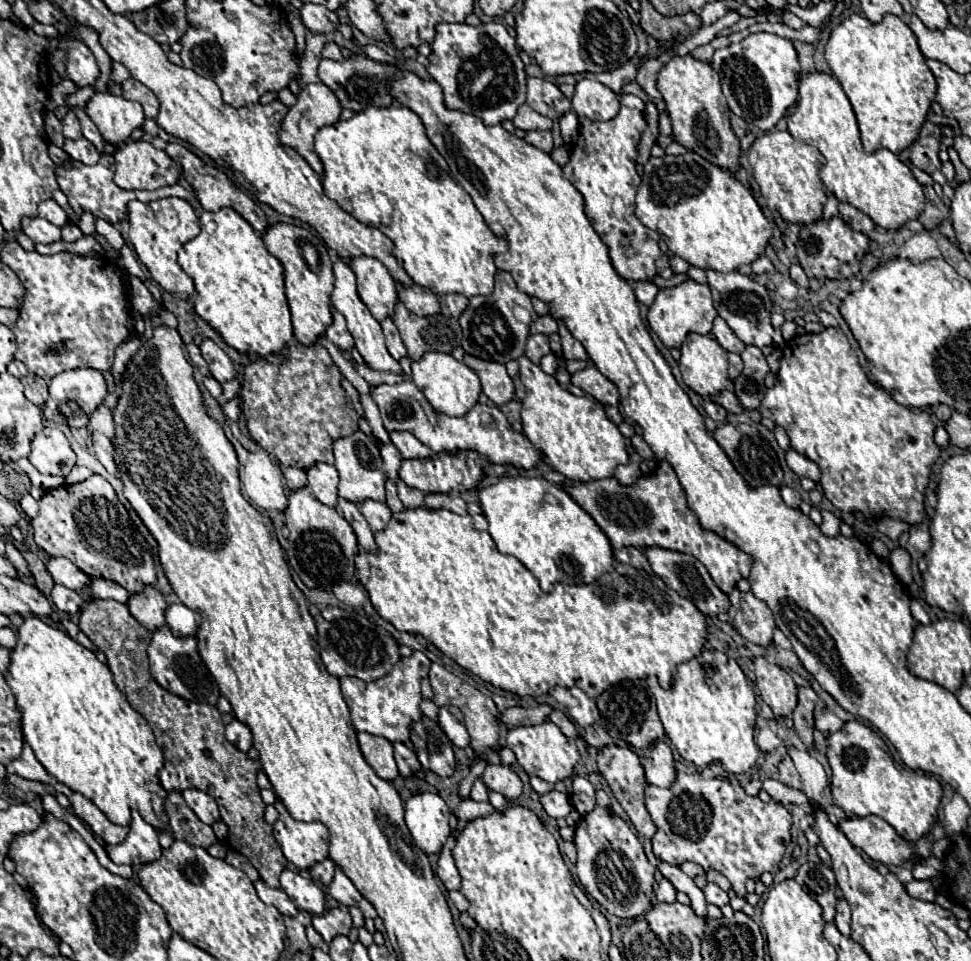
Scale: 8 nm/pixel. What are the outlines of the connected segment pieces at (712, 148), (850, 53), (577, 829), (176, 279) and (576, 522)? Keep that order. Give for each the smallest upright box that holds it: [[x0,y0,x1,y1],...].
[[658,54,740,174],[826,14,936,154],[574,806,654,920],[128,198,200,300],[478,476,614,592]]

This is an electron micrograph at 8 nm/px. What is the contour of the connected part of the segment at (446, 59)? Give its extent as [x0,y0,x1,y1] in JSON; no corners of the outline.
[426,24,526,126]

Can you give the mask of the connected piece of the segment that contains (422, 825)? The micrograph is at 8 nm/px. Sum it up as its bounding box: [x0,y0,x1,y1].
[406,792,450,854]

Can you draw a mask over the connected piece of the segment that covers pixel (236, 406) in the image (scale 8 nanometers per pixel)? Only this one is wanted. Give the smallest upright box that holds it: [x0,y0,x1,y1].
[224,396,242,420]

